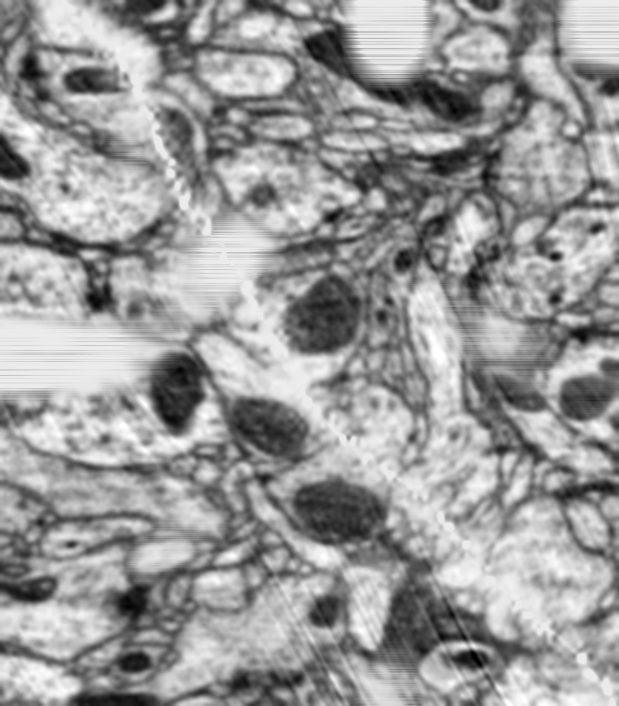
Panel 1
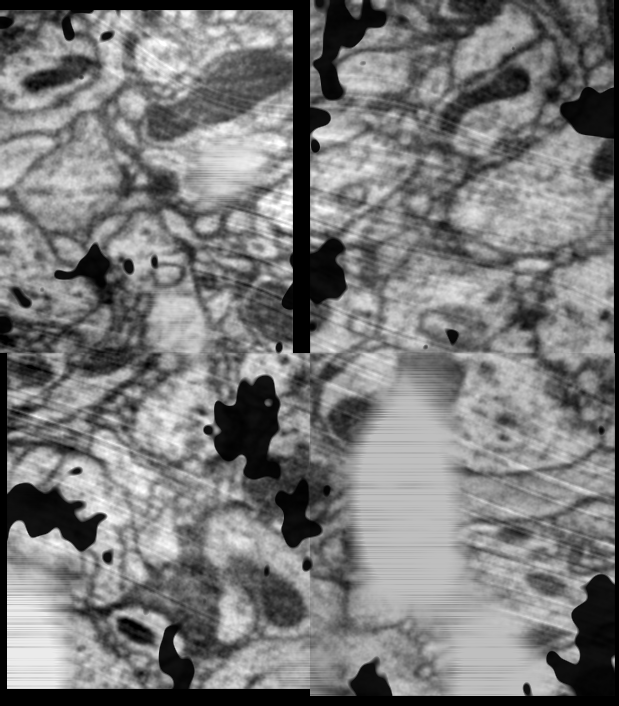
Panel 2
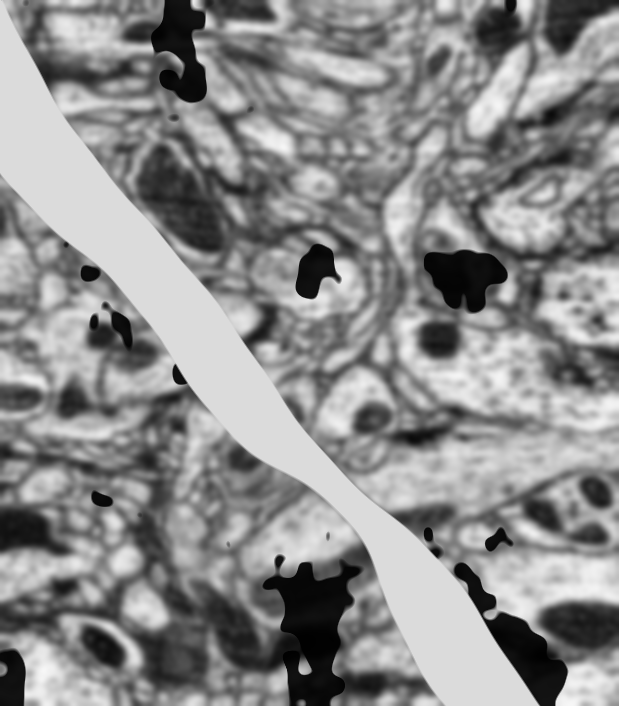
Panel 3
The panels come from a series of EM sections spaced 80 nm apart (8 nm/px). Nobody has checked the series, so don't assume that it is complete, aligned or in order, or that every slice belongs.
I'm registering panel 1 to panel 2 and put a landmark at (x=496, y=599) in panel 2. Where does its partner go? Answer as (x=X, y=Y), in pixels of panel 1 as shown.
(x=94, y=599)

